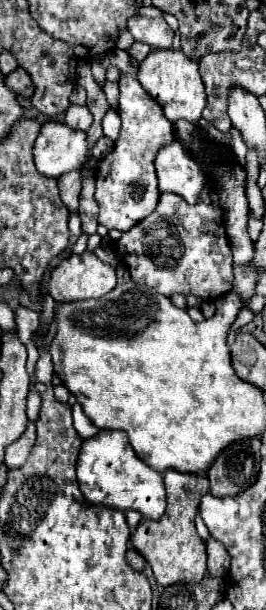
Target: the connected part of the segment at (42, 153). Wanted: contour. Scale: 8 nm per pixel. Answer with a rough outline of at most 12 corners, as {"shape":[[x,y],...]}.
{"shape":[[50,120],[34,144],[38,172],[78,170],[90,144],[82,130]]}

